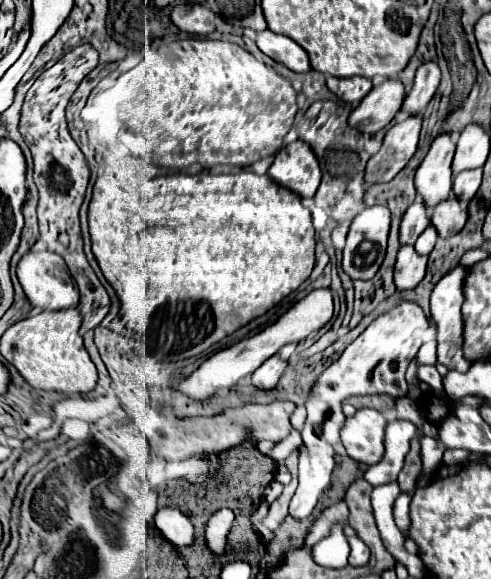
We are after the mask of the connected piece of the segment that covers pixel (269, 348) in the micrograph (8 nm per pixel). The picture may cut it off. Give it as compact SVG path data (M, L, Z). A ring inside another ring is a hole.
M329 288L313 290L303 300L299 300L297 304L293 304L277 322L273 322L271 326L267 326L265 330L261 330L255 336L243 338L241 342L215 352L193 374L189 374L183 380L179 380L173 388L177 392L189 396L191 400L207 400L217 390L221 390L221 388L233 388L241 378L251 376L281 346L285 346L289 342L299 342L299 340L307 338L311 332L317 332L319 328L323 328L331 320L331 316L333 316L333 296L331 296L331 290Z

